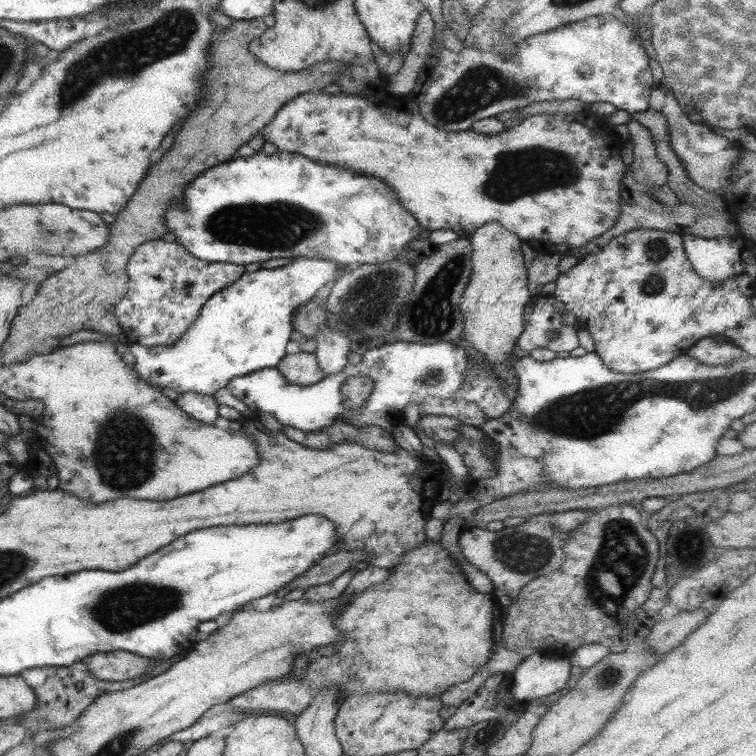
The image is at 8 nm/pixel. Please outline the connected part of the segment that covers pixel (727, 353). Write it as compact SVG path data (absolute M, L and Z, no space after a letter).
M708 337L695 342L685 354L707 365L727 365L745 353L732 346L732 343L719 343L714 338Z

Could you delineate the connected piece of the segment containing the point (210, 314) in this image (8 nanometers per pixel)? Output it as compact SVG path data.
M295 256L282 267L243 272L233 284L218 290L201 305L197 319L172 344L145 347L131 343L128 346L129 353L135 359L132 368L142 382L152 388L168 388L176 393L193 392L197 395L211 396L217 390L223 389L235 376L243 376L259 369L276 368L286 356L285 350L289 340L295 335L292 319L297 307L311 300L315 292L331 280L339 269L342 273L339 262L331 262L325 258Z

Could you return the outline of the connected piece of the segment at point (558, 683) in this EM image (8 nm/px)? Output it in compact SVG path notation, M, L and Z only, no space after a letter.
M533 653L524 657L509 675L511 697L516 702L531 702L565 687L570 662L563 656Z

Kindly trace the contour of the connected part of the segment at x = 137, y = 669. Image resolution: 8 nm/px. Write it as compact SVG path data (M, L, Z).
M116 650L114 652L95 652L91 656L85 656L81 660L93 677L106 681L122 681L134 676L146 674L145 664L149 664L149 659Z

